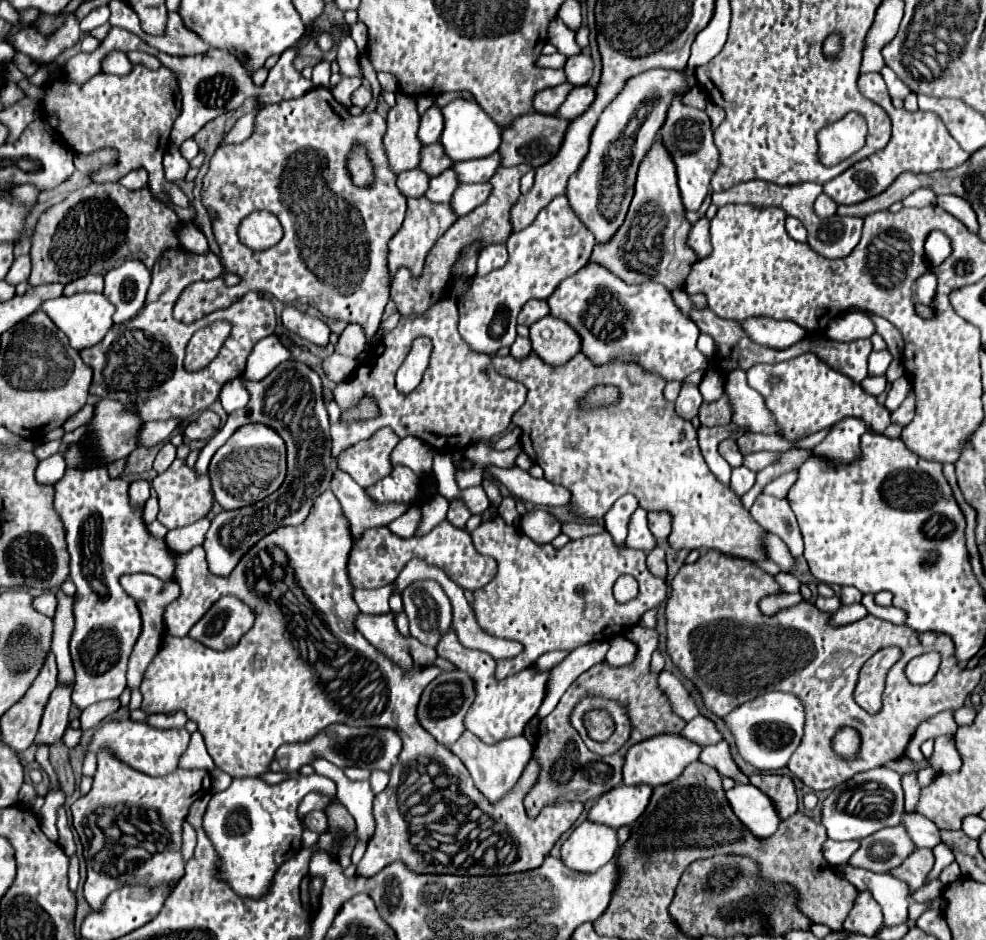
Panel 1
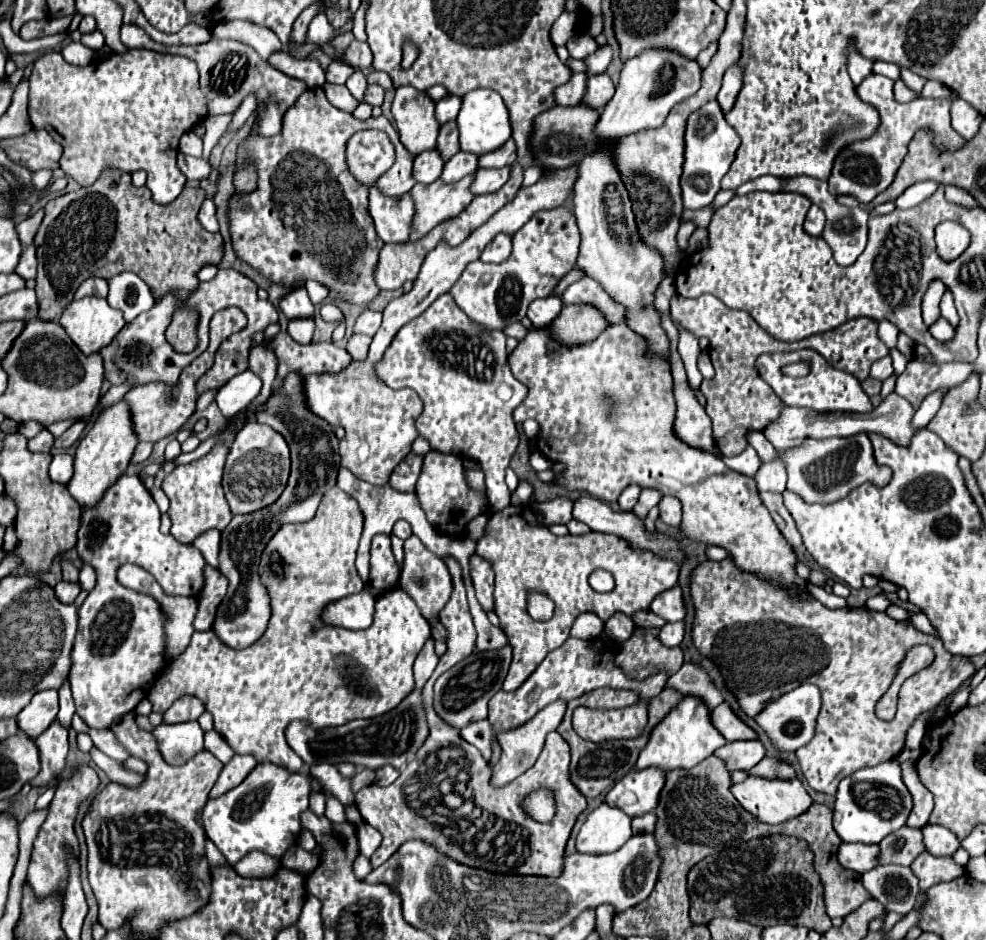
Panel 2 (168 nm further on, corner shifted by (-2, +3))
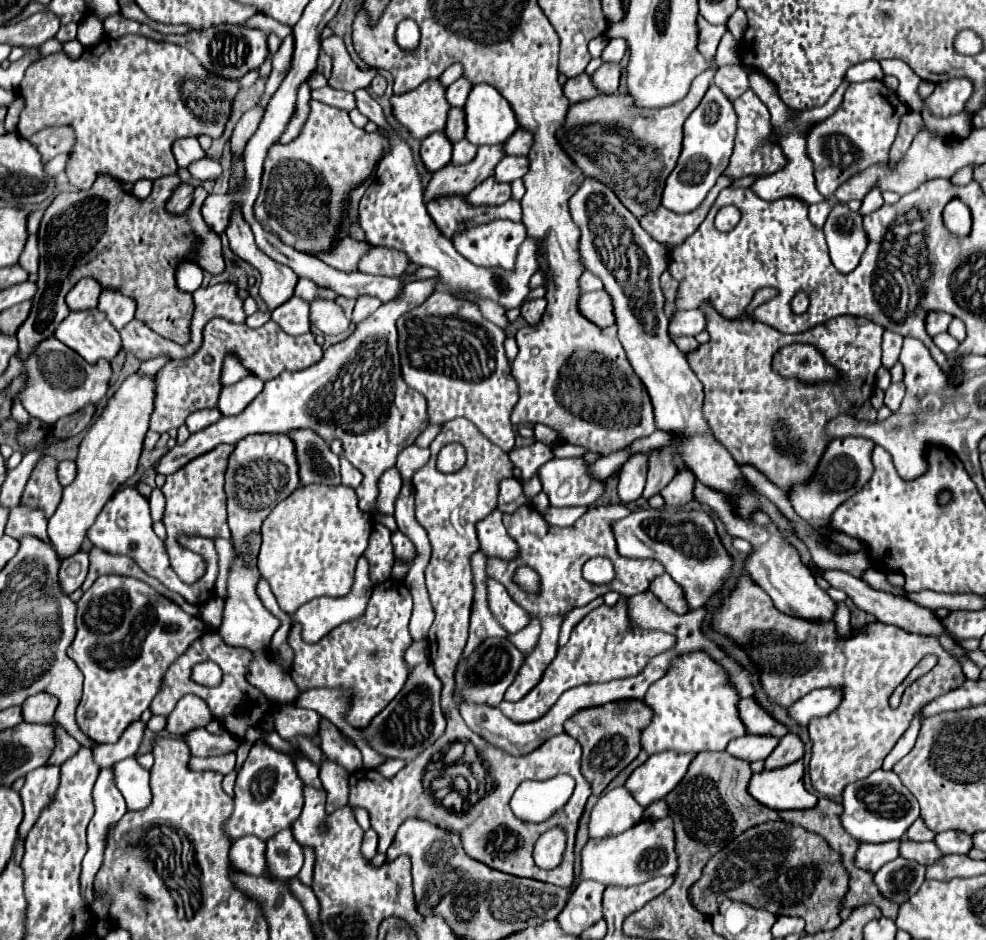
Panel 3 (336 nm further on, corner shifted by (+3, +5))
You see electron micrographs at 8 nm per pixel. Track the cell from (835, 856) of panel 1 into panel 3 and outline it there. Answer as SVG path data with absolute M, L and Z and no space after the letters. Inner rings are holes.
M889 841L881 845L861 845L857 851L857 867L867 871L877 871L881 865L899 857L899 841Z

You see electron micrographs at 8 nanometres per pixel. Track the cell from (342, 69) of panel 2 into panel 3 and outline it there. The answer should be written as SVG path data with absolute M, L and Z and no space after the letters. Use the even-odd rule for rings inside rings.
M337 35L327 37L327 39L323 39L321 47L327 55L331 55L334 64L331 79L329 79L331 87L355 93L357 89L365 89L371 83L371 79L377 75L375 69L361 71L358 68L351 57L347 55L347 49L345 49L345 43L341 37L337 37Z

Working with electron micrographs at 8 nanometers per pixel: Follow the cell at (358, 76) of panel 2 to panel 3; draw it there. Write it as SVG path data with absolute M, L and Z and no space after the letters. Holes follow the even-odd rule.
M365 89L355 91L355 99L357 99L357 109L363 115L367 115L369 121L373 121L381 131L385 131L385 137L389 141L389 151L379 161L377 177L359 203L359 219L361 219L361 227L365 229L367 243L399 249L399 251L407 253L413 263L437 269L439 277L445 281L445 285L449 285L451 289L465 291L469 301L473 301L477 297L487 297L487 299L497 301L505 309L519 307L529 293L529 287L527 287L529 277L539 269L535 243L527 237L525 243L521 245L519 257L517 257L517 271L483 269L483 267L477 267L477 265L469 263L467 259L463 259L455 251L451 241L437 229L435 221L429 217L429 213L425 209L423 185L421 185L421 177L417 173L415 161L413 161L411 147L397 135L397 131L387 121L381 105Z

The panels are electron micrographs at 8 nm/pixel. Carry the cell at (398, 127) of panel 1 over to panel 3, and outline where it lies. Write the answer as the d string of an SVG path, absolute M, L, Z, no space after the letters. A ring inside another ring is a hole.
M429 79L405 95L393 95L391 105L399 123L417 139L425 139L427 135L445 129L449 103L439 79Z

